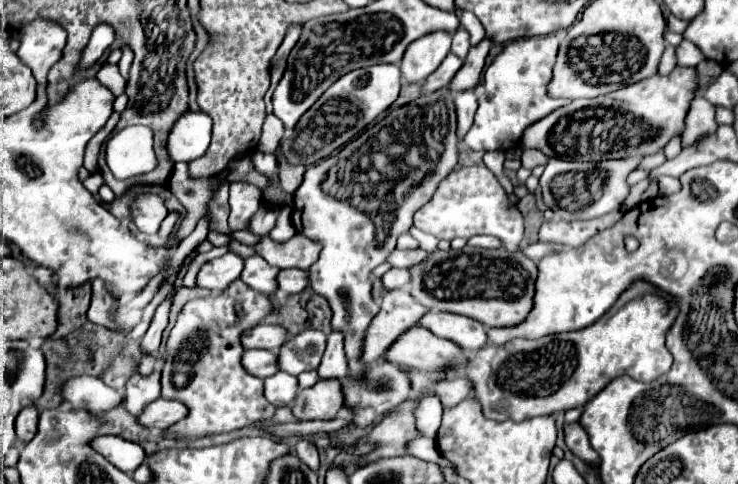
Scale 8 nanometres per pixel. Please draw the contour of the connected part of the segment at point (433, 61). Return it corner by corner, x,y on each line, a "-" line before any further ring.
433,32
427,34
405,50
401,60
401,74
407,84
423,84
431,72
439,68
451,48
451,34

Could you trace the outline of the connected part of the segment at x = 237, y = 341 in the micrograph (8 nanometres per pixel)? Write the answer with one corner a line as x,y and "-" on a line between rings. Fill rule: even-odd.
241,278
229,284
221,296
189,300
183,306
167,340
161,396
183,400
191,412
187,420
167,428
167,436
187,440
223,434
259,420
269,420
275,414
277,408
263,396
263,380
251,376
241,364
241,334
261,324
273,310
275,304
265,294
249,288

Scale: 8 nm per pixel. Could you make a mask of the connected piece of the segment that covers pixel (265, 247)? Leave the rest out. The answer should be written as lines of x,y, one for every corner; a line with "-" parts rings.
295,234
289,242
283,244
263,236
255,246
255,252
279,268
309,268
319,258
321,244
303,234

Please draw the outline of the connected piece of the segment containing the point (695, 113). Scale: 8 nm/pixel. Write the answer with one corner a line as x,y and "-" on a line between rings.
697,96
691,102
687,114
687,128
681,136
681,146
689,146
705,136
711,136
717,126
719,124
715,122
715,106
711,106
711,102
707,102
703,96

